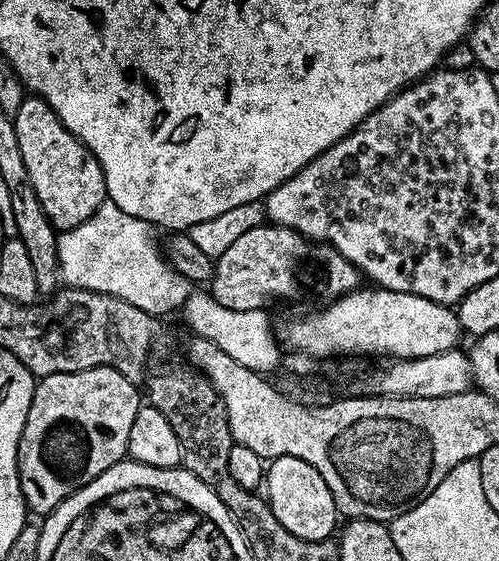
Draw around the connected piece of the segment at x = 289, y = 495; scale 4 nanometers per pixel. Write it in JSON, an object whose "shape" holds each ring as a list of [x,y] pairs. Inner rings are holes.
{"shape":[[[273,458],[266,465],[264,498],[272,509],[272,515],[280,521],[281,526],[302,540],[318,541],[333,538],[339,528],[340,514],[336,507],[336,499],[332,491],[328,491],[324,475],[320,475],[316,467],[304,463],[304,459]],[[334,528],[336,528],[335,533]]]}

